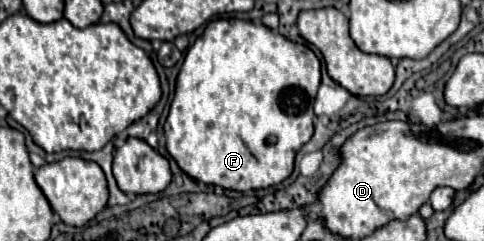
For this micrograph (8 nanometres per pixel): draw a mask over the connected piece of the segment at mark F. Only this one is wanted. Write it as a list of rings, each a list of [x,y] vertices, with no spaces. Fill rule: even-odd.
[[[216,18],[188,48],[178,72],[174,100],[164,124],[166,150],[182,172],[204,184],[248,192],[270,188],[294,170],[296,152],[314,134],[312,104],[320,86],[320,60],[306,44],[296,44],[262,24]]]

